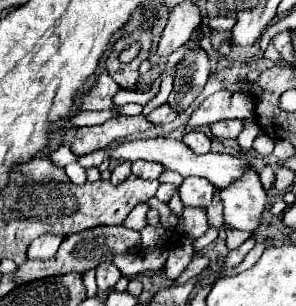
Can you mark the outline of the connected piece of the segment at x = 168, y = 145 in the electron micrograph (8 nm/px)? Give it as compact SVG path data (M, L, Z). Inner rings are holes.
M158 137L158 139L142 139L142 141L128 141L128 143L122 143L120 147L108 147L108 149L98 149L98 151L92 151L88 155L82 155L78 157L78 163L88 169L88 167L98 167L104 159L118 159L118 161L138 161L138 159L146 159L146 161L156 161L156 163L162 163L166 169L170 171L178 171L182 177L190 177L190 175L198 175L198 177L204 177L208 179L216 189L222 189L222 187L228 187L234 179L238 179L242 175L244 169L252 167L250 163L246 163L244 159L236 159L232 155L224 155L224 153L204 153L204 155L198 155L194 153L188 145L184 145L182 141L178 139L172 139L172 137Z

